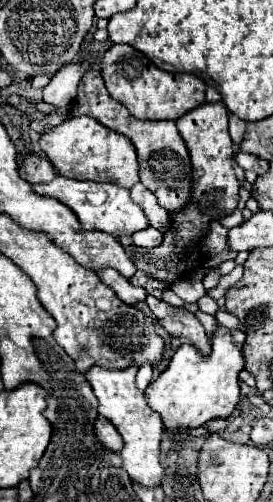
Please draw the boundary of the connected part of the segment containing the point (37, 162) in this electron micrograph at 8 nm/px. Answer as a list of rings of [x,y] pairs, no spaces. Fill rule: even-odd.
[[[31,154],[23,160],[21,168],[19,168],[19,174],[23,180],[27,180],[29,184],[43,184],[43,182],[51,182],[57,172],[53,168],[53,164],[45,158],[45,156],[37,156],[37,154]]]

